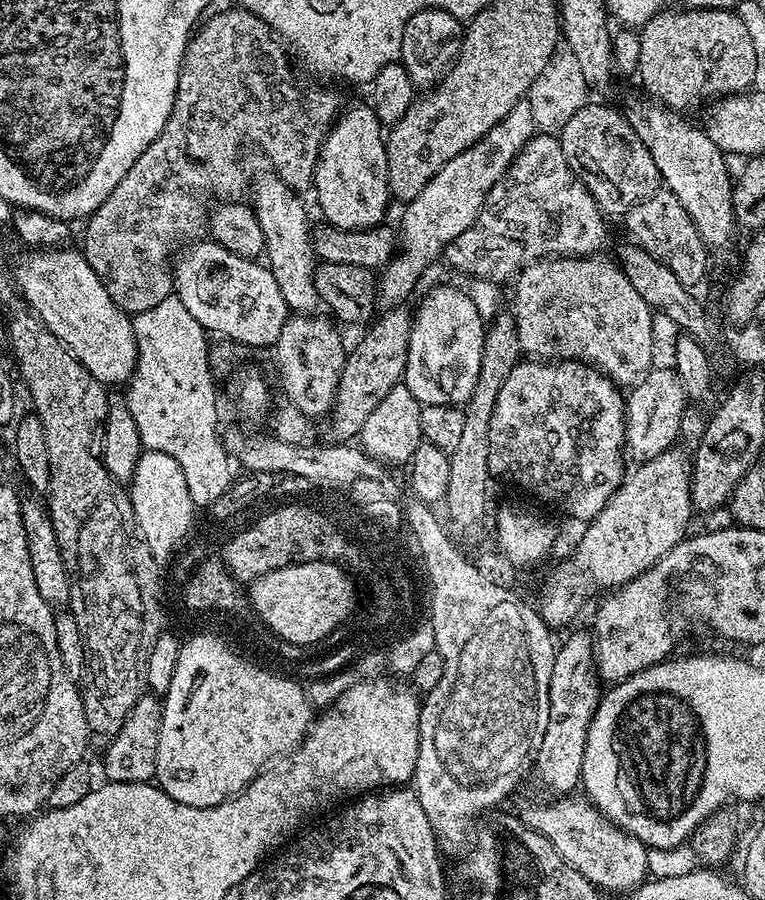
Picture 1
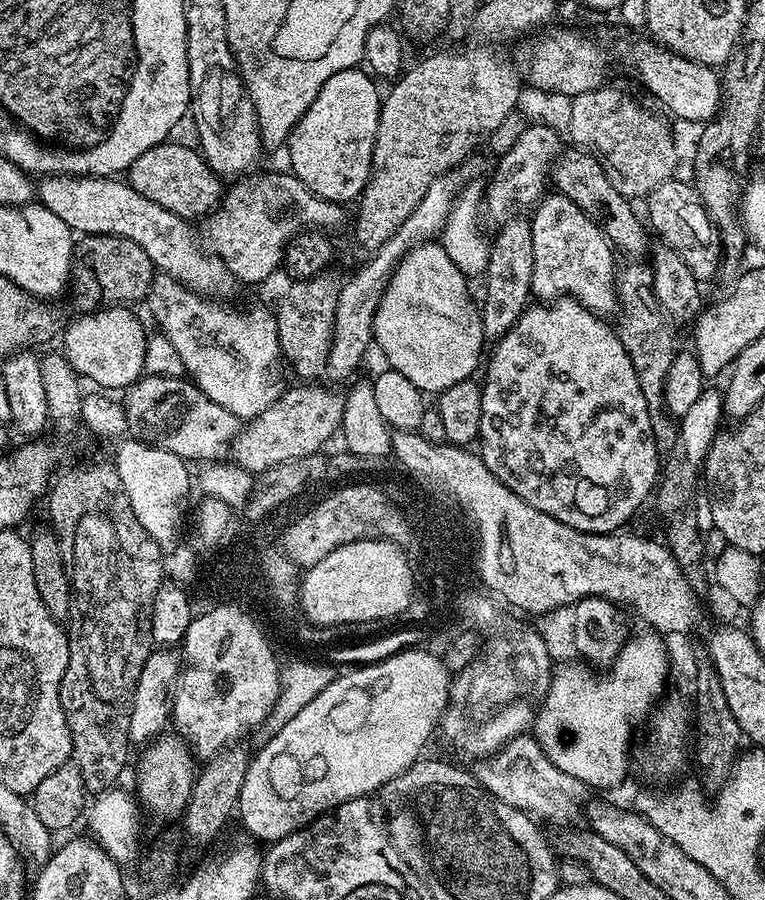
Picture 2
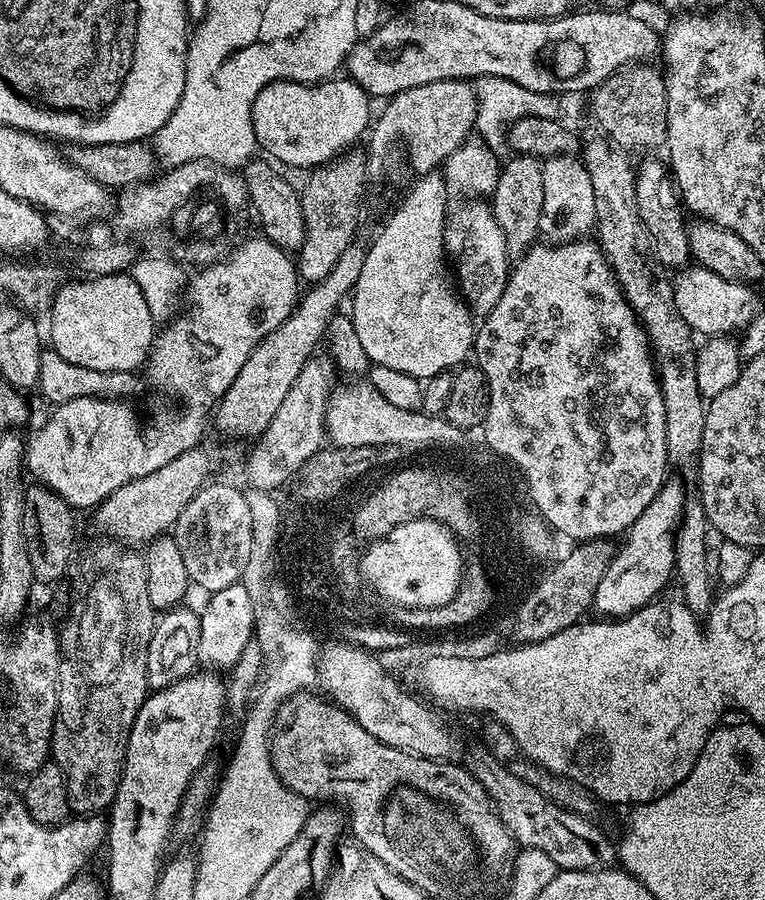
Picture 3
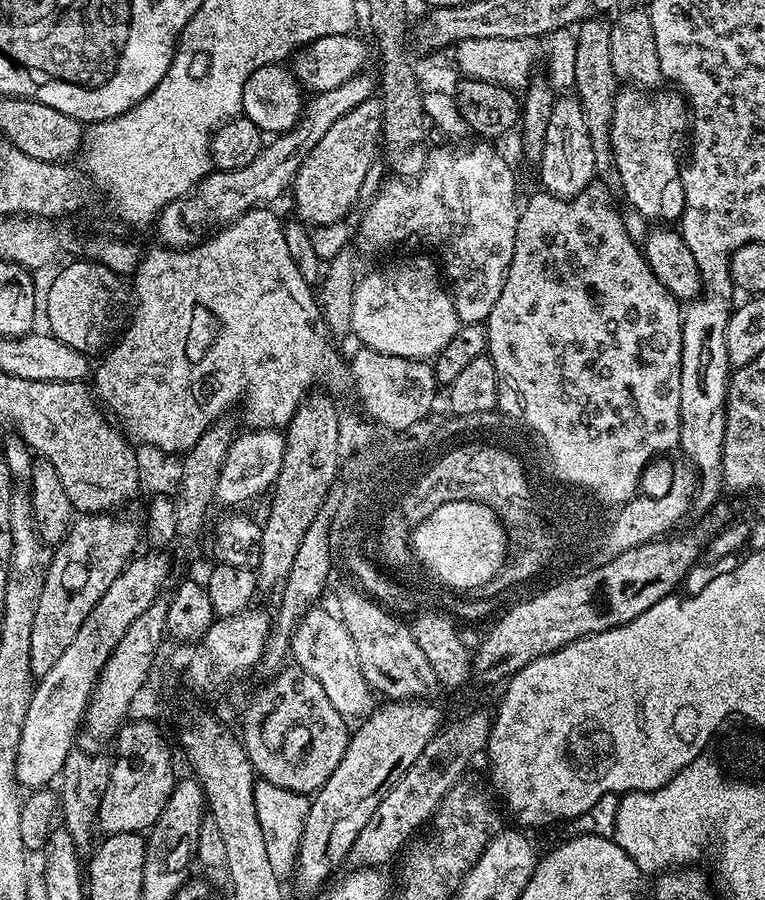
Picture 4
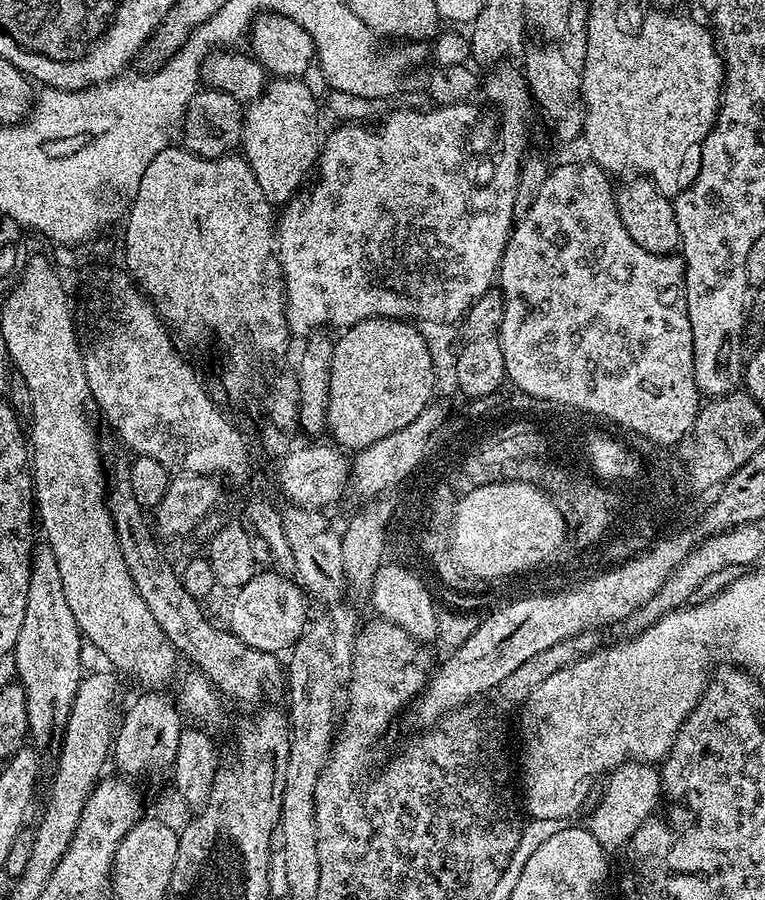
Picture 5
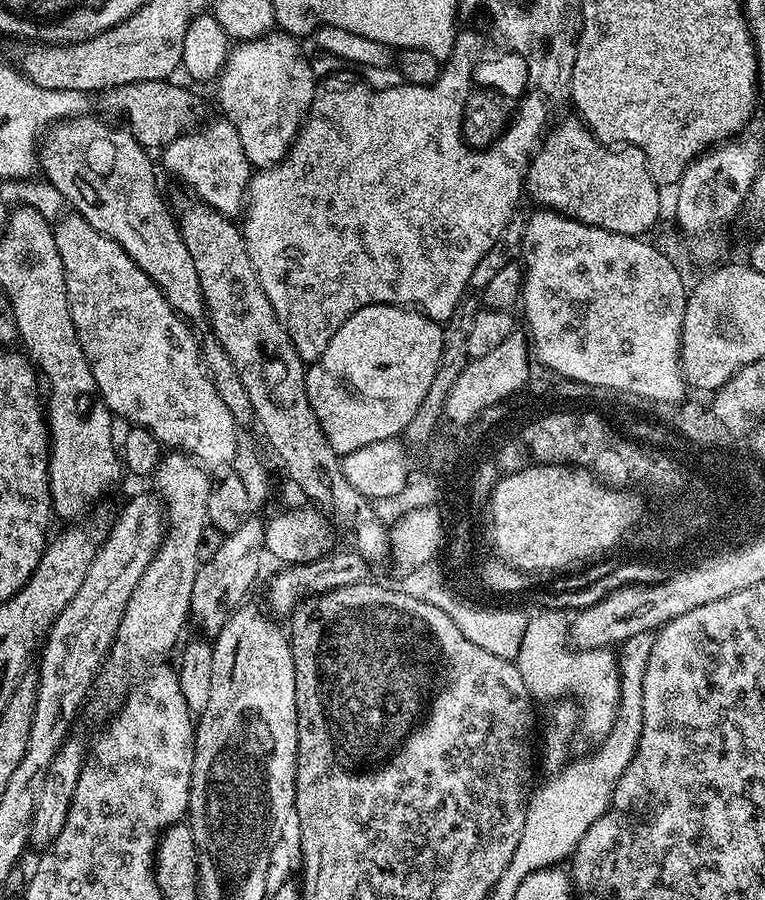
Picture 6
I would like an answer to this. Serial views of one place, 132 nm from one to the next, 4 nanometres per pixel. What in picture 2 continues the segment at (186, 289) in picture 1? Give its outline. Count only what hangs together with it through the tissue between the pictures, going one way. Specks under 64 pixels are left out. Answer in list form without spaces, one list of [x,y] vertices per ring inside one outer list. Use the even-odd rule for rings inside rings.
[[[45,176],[39,181],[36,194],[39,203],[43,204],[46,210],[58,214],[58,218],[62,218],[62,222],[66,222],[66,226],[70,226],[73,233],[130,238],[138,242],[142,250],[146,250],[153,268],[173,276],[196,293],[216,298],[220,296],[219,292],[228,292],[232,284],[234,285],[234,278],[228,273],[227,266],[202,247],[197,229],[195,232],[192,229],[195,227],[189,221],[170,210],[162,210],[162,206],[158,206],[158,202],[150,202],[150,198],[142,198],[142,194],[138,194],[138,190],[134,190],[123,179],[110,176]]]

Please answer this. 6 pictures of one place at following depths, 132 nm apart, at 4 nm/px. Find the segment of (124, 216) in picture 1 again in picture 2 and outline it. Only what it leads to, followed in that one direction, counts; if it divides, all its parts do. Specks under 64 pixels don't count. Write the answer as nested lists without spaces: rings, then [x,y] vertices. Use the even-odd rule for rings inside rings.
[[[81,235],[75,241],[72,250],[72,278],[71,283],[76,284],[80,292],[89,292],[96,300],[104,300],[108,306],[136,306],[136,303],[147,301],[151,282],[157,275],[157,269],[152,267],[150,258],[138,242],[121,236],[86,236]]]

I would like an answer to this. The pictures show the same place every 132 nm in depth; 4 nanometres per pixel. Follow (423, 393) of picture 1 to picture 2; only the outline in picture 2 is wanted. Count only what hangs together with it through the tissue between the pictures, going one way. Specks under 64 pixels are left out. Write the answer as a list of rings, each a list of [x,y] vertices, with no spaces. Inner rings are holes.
[[[425,242],[423,244],[415,244],[412,249],[405,254],[402,259],[398,262],[398,266],[392,271],[392,276],[388,279],[388,285],[386,290],[382,294],[382,298],[378,302],[378,310],[374,314],[374,326],[372,327],[372,335],[374,337],[375,347],[380,347],[382,355],[388,359],[387,367],[393,372],[403,374],[406,378],[410,378],[410,382],[414,382],[414,386],[420,388],[421,393],[428,394],[439,394],[445,392],[450,386],[454,386],[454,382],[462,382],[463,380],[469,379],[473,375],[472,371],[476,367],[481,367],[482,356],[480,360],[480,351],[486,348],[486,341],[484,338],[484,331],[482,330],[482,322],[480,321],[480,309],[477,301],[472,301],[472,296],[468,293],[468,284],[470,284],[469,277],[465,274],[450,260],[446,250],[440,242]]]

